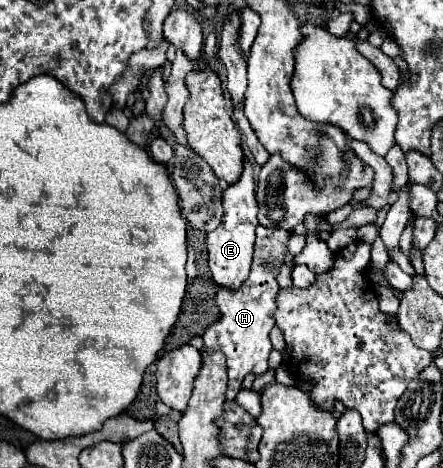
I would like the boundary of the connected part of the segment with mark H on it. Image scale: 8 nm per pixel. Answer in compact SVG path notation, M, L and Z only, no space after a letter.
M258 226L256 228L256 244L254 244L254 260L252 260L252 270L250 276L246 278L246 282L240 286L240 290L232 292L228 288L220 288L216 294L216 306L220 310L220 318L218 322L214 322L212 326L206 328L206 332L202 334L204 340L204 348L206 350L222 350L226 356L226 366L228 366L228 392L226 392L226 400L234 400L240 384L244 380L246 374L264 374L268 370L268 354L272 350L268 332L274 328L274 312L276 312L276 292L278 292L278 282L276 282L276 274L284 262L284 254L288 252L286 244L288 244L290 234L284 230L272 230L272 228L264 228Z

